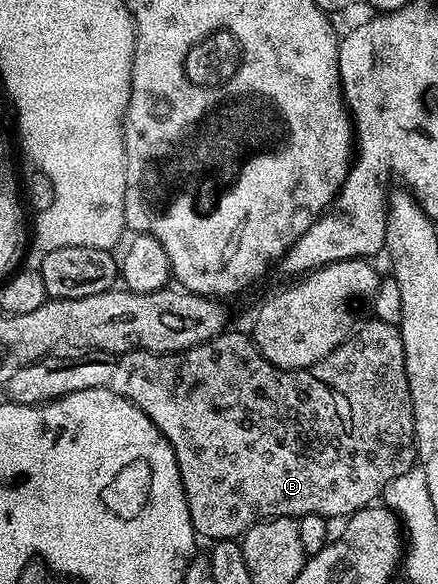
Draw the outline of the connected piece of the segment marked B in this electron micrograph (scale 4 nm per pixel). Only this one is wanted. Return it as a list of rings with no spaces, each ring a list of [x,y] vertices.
[[[370,320],[371,322],[362,321],[360,325],[354,329],[353,333],[341,342],[336,348],[327,355],[323,360],[319,360],[310,366],[304,366],[298,370],[281,370],[275,364],[271,364],[260,354],[253,344],[253,339],[248,333],[240,334],[239,331],[230,329],[224,334],[217,334],[211,340],[207,340],[198,346],[192,346],[186,350],[177,350],[174,354],[152,354],[146,350],[132,350],[118,357],[115,364],[115,376],[111,376],[109,386],[119,396],[123,396],[127,400],[131,400],[131,404],[138,406],[147,417],[153,421],[155,428],[159,428],[159,432],[163,432],[163,436],[171,444],[171,448],[175,452],[175,460],[179,464],[179,476],[183,480],[183,492],[187,496],[187,508],[191,512],[191,524],[194,530],[202,539],[220,540],[223,538],[240,539],[245,531],[250,530],[256,522],[266,518],[295,518],[301,519],[308,514],[318,514],[330,520],[336,518],[344,519],[346,516],[353,514],[356,510],[362,510],[363,507],[376,503],[382,497],[387,488],[387,484],[391,484],[391,480],[395,480],[395,476],[403,476],[403,472],[407,472],[417,462],[417,437],[415,436],[415,420],[413,419],[413,405],[411,404],[411,392],[407,384],[407,368],[405,367],[405,353],[403,352],[403,336],[401,335],[400,325],[391,323],[383,323],[378,320]]]

